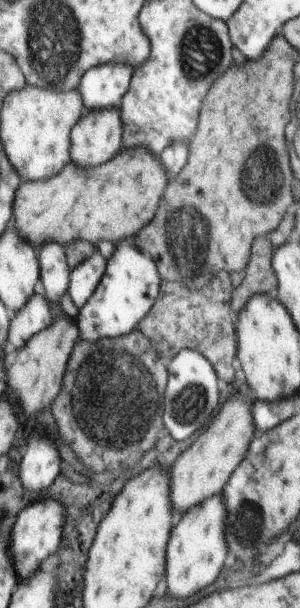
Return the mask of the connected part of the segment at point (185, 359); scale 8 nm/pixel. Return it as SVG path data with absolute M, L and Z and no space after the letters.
M183 348L171 358L171 366L167 366L166 396L163 400L163 426L169 436L176 441L184 441L205 429L217 408L219 388L217 378L208 360L191 348Z

